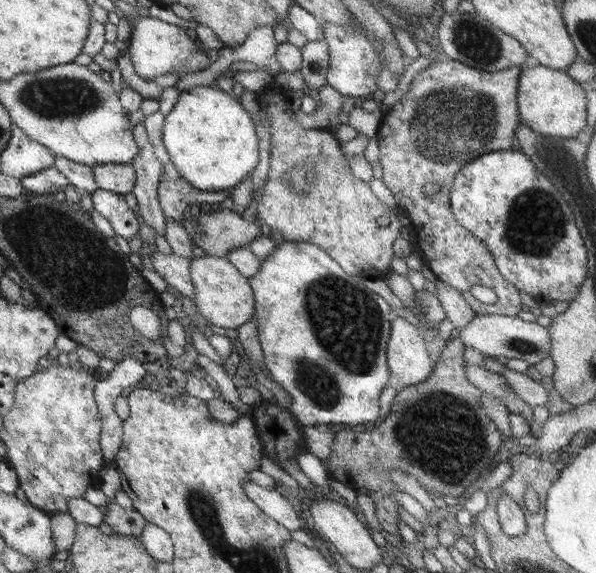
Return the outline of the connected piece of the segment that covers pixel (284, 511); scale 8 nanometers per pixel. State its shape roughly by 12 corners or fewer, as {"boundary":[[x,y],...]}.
{"boundary":[[245,481],[243,490],[265,515],[290,532],[301,529],[290,498]]}

